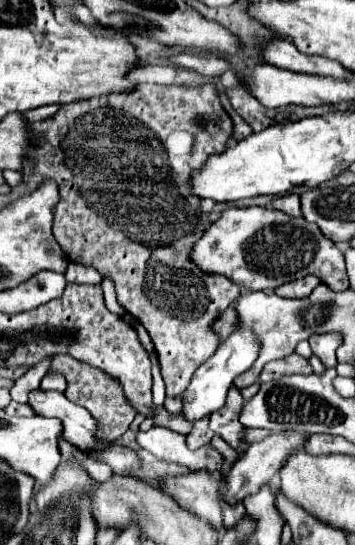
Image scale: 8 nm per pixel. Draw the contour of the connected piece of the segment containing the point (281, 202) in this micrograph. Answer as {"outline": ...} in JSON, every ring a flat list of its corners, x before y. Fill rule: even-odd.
{"outline":[[286,193,282,197,278,197,274,203,272,203,274,209,278,211,284,211,292,217,302,217,302,211,300,211,300,195,296,193]]}

